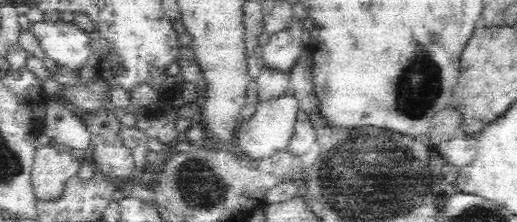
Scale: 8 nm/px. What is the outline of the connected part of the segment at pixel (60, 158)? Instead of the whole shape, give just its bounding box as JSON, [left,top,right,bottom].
[31,144,81,199]

